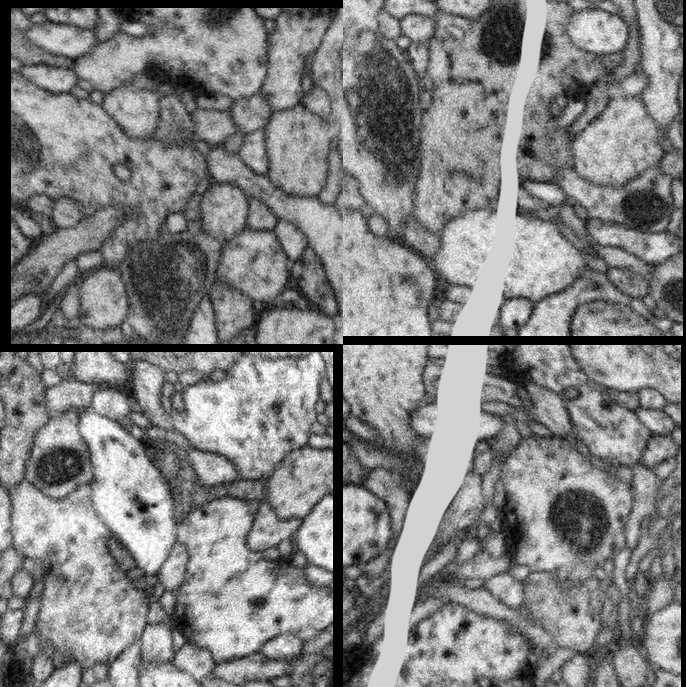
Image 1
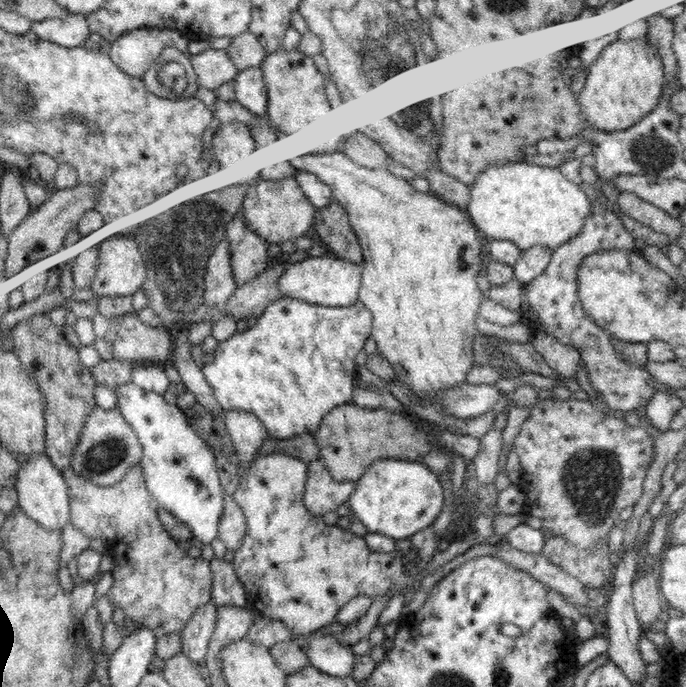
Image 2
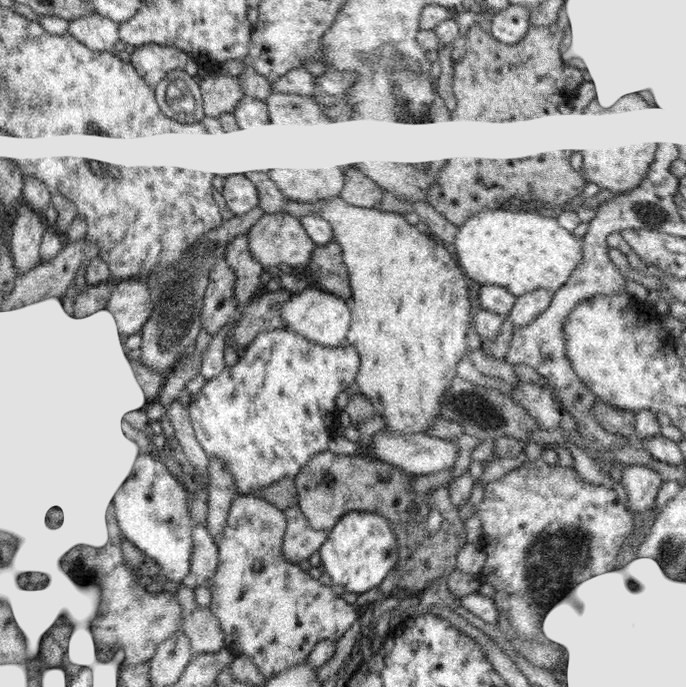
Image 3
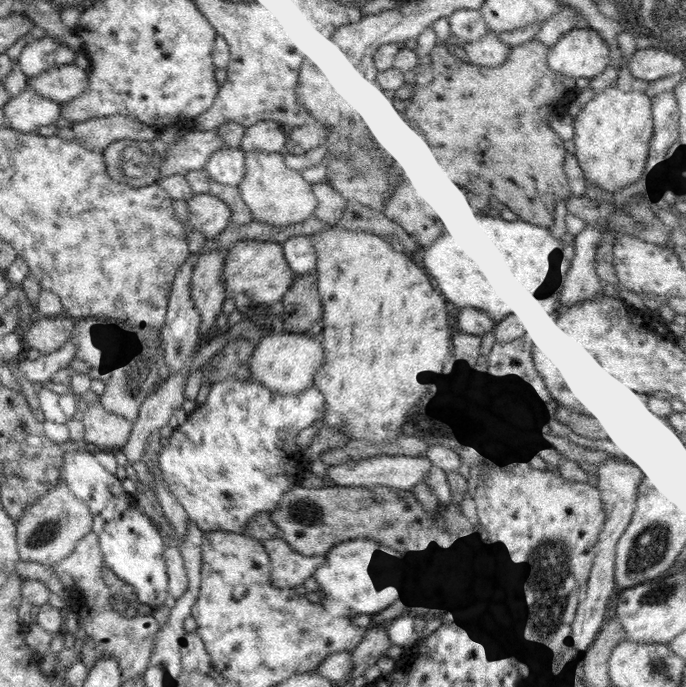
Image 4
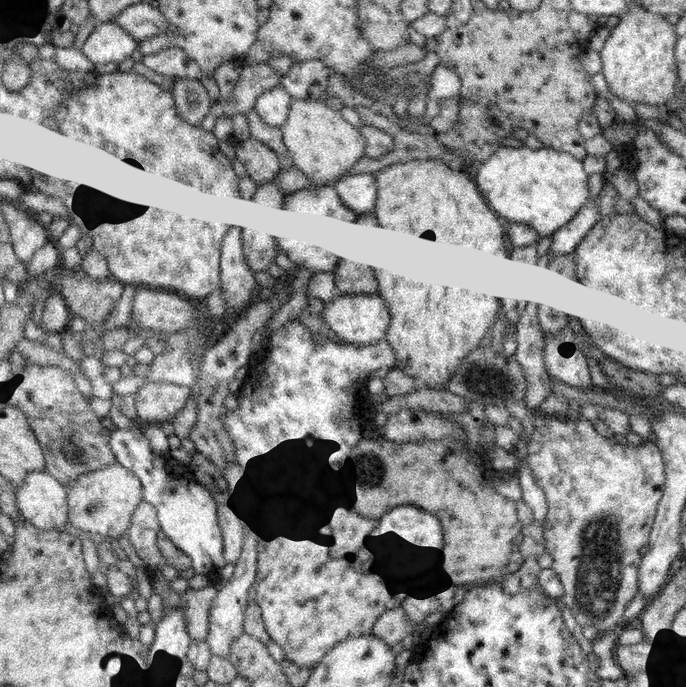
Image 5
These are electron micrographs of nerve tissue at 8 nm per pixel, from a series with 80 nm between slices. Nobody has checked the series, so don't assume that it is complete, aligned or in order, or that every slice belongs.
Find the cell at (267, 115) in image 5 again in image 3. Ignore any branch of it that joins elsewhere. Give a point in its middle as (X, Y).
(251, 116)

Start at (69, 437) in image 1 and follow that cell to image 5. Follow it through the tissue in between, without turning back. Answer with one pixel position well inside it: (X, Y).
(102, 503)

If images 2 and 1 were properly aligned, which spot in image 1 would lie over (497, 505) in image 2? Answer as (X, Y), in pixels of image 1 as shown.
(480, 545)

